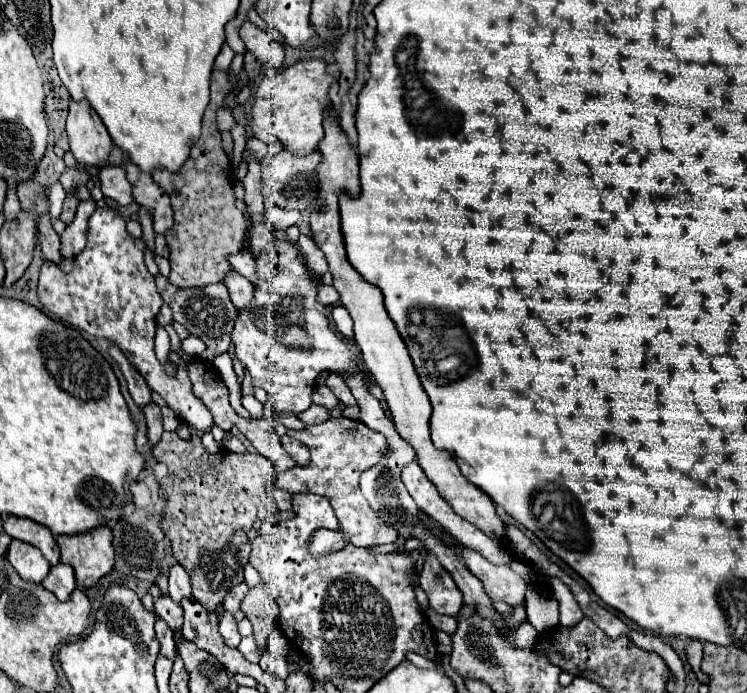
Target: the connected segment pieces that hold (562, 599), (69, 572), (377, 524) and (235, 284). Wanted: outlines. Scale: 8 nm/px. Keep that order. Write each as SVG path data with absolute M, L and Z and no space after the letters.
M551 579L551 587L553 587L555 599L559 603L559 625L561 627L575 627L583 619L583 613L577 605L575 597L571 595L569 587L563 585L561 579Z
M57 563L51 567L49 575L41 581L41 585L51 591L59 601L67 601L69 595L75 591L77 583L75 583L75 575L73 575L73 567Z
M337 417L319 425L307 425L303 431L287 431L289 437L299 439L311 453L307 465L297 465L285 473L277 475L277 485L289 493L317 493L331 501L339 531L347 543L355 547L375 547L397 541L399 533L387 527L379 515L369 507L367 499L359 491L359 475L379 463L379 451L387 447L381 433L371 431L365 423L347 417Z
M227 271L223 283L229 289L231 301L237 309L245 307L251 301L251 283L243 275L239 275L237 271Z

